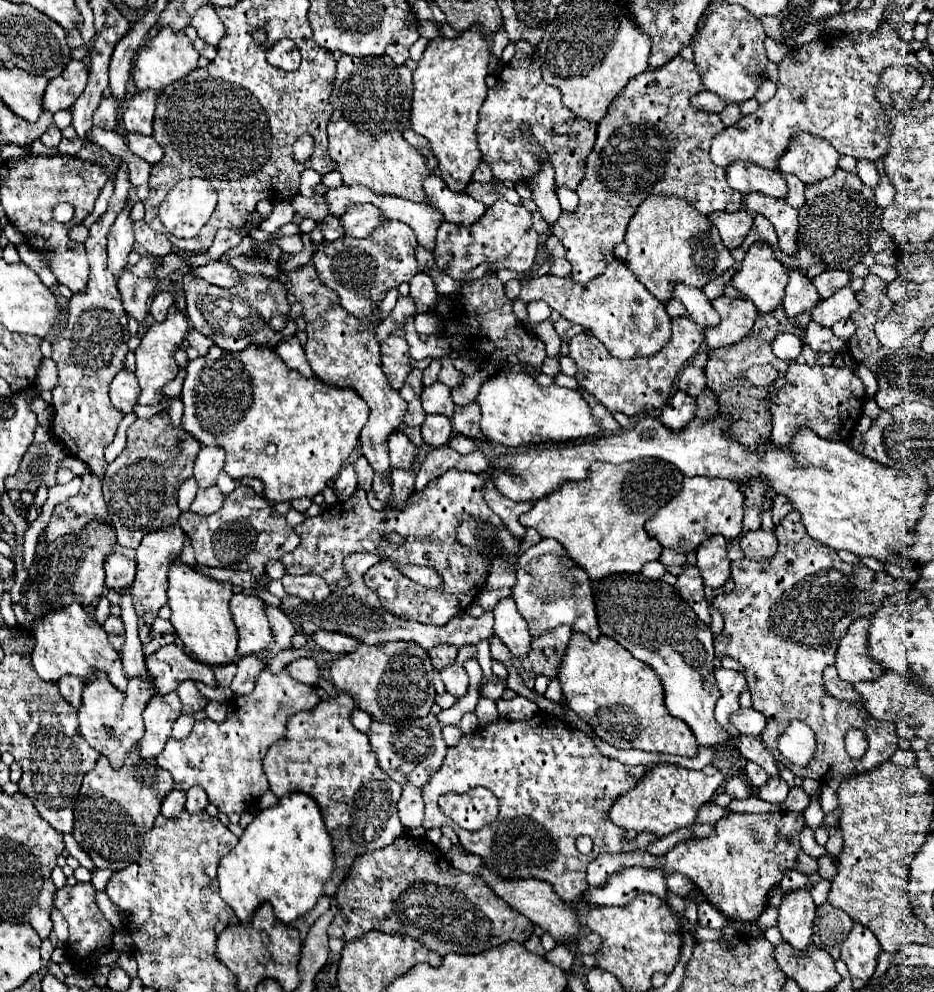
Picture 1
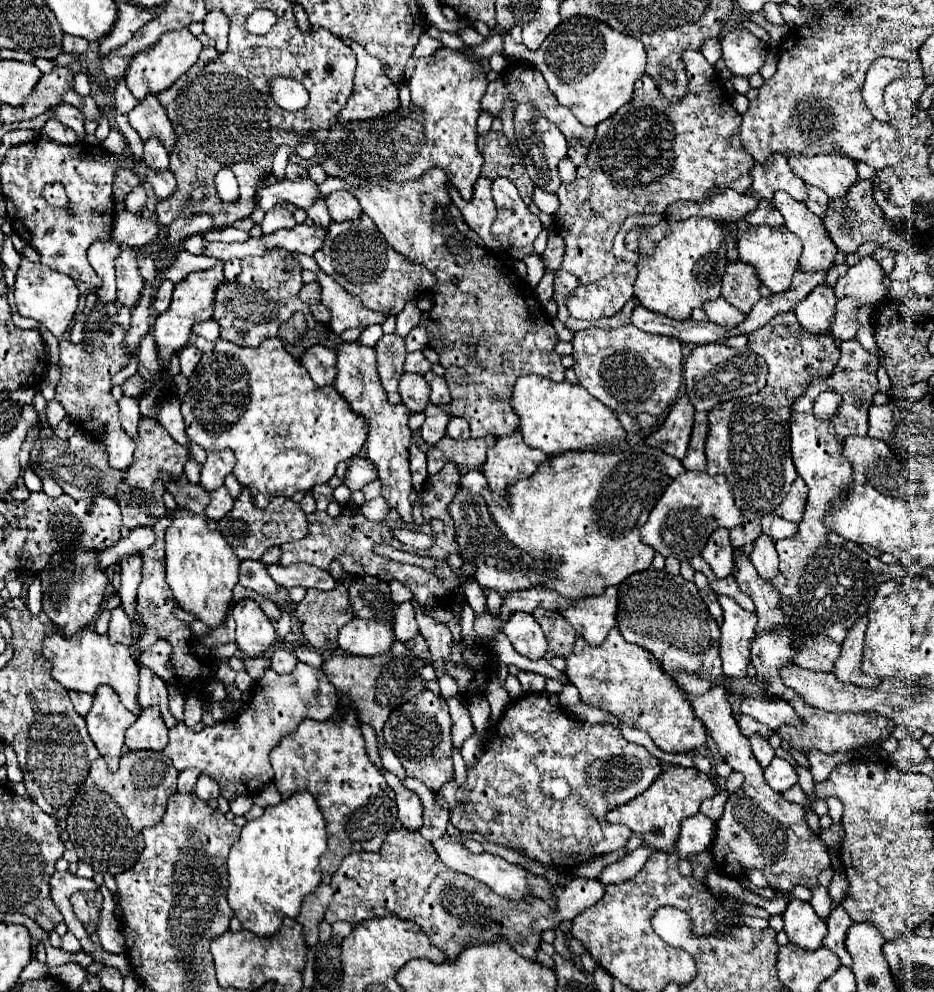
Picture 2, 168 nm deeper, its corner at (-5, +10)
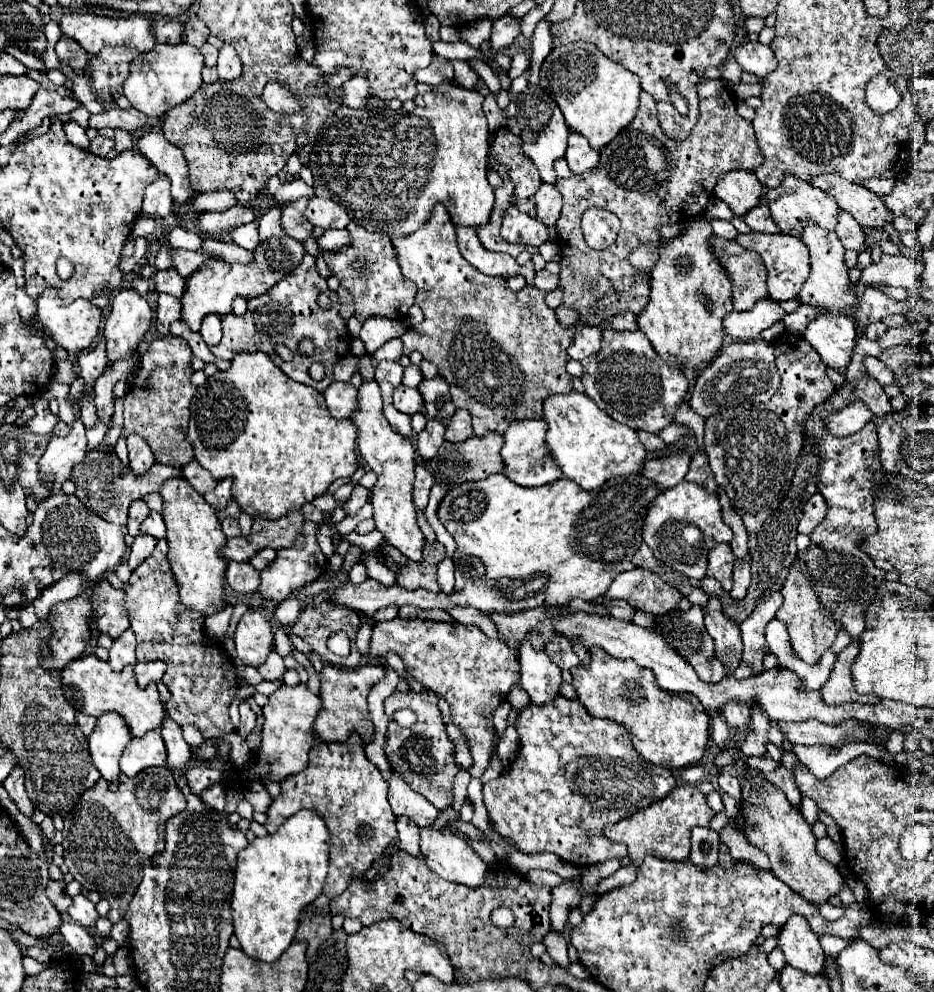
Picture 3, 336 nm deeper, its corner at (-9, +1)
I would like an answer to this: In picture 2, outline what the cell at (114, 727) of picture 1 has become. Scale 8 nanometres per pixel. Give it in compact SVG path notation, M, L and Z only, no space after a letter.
M101 686L85 720L101 758L107 762L107 768L115 772L119 768L125 730L137 720L137 714L129 712L109 686Z

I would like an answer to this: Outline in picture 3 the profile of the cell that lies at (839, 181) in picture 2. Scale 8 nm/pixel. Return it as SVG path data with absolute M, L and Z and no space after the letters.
M823 173L811 179L813 187L823 189L829 193L837 205L845 211L849 211L857 223L865 227L883 227L885 221L891 221L891 211L881 203L881 199L871 193L863 185L855 185L839 177L837 173Z

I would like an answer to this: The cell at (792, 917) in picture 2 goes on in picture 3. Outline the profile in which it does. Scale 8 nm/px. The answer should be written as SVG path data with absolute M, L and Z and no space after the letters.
M789 917L789 921L781 927L777 945L781 947L789 965L807 973L823 971L825 953L819 945L819 935L809 929L805 917Z

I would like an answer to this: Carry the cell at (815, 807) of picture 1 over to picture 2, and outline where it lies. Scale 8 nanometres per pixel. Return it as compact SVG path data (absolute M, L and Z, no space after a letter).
M857 750L853 752L835 752L835 754L823 754L823 752L809 752L807 754L807 760L809 760L809 770L813 774L813 780L815 782L825 782L827 776L831 774L831 770L841 764L841 762L847 762L851 760L851 754L855 754Z

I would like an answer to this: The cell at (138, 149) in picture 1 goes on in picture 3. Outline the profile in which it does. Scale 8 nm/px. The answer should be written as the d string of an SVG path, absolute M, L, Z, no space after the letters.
M159 173L159 177L145 189L143 211L151 215L167 217L171 213L171 203L173 203L173 197L169 193L169 179L167 175Z

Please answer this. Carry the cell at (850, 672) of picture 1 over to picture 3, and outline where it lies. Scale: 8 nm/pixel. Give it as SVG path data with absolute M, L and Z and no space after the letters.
M855 639L849 647L845 647L835 665L833 665L833 671L831 671L831 677L829 681L823 685L821 689L821 697L827 705L839 705L839 703L851 703L851 701L857 701L857 703L879 703L879 697L875 695L859 695L853 687L853 677L851 677L851 667L859 655L859 647L861 643Z

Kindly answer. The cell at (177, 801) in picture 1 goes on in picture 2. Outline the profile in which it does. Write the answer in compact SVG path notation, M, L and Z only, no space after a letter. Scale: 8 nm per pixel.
M187 768L187 770L179 772L177 790L179 790L179 792L195 792L195 782L197 782L199 774L201 774L201 772L197 772L197 768Z

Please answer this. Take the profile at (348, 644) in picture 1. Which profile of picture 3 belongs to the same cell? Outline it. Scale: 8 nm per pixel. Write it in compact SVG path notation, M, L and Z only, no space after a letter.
M391 619L377 621L369 641L367 661L379 661L387 653L397 653L409 675L415 677L423 687L445 697L451 705L453 721L465 729L463 735L469 739L473 765L469 767L471 777L481 777L489 765L489 749L493 747L493 711L505 701L511 687L519 681L519 665L515 655L503 641L487 639L477 625L461 623L439 623L425 619Z

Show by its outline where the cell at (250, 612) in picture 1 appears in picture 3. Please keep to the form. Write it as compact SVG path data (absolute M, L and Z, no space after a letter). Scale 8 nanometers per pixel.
M249 609L235 629L237 657L255 669L259 669L267 655L273 651L273 631L261 611Z

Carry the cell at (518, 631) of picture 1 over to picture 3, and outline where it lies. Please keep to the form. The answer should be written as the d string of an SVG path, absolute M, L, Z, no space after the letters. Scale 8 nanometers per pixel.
M527 633L519 647L519 665L521 665L521 685L529 693L531 703L549 703L557 693L561 681L561 669L553 665L547 651L537 651L531 645L531 633Z

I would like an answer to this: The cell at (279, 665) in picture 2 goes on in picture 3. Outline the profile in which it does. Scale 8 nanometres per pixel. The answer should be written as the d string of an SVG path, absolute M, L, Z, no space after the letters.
M273 651L273 653L269 653L269 657L267 657L265 665L261 665L261 669L259 669L261 677L263 677L263 679L267 679L267 681L277 681L277 679L281 679L283 671L285 671L283 659L281 659L281 657L279 657L279 653L275 653L275 651Z

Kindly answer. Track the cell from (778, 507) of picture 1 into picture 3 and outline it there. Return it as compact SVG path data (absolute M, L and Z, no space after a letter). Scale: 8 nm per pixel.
M815 493L803 507L803 517L801 517L799 527L797 527L799 533L809 535L821 523L821 519L825 517L825 509L827 509L825 499L821 497L821 493Z

